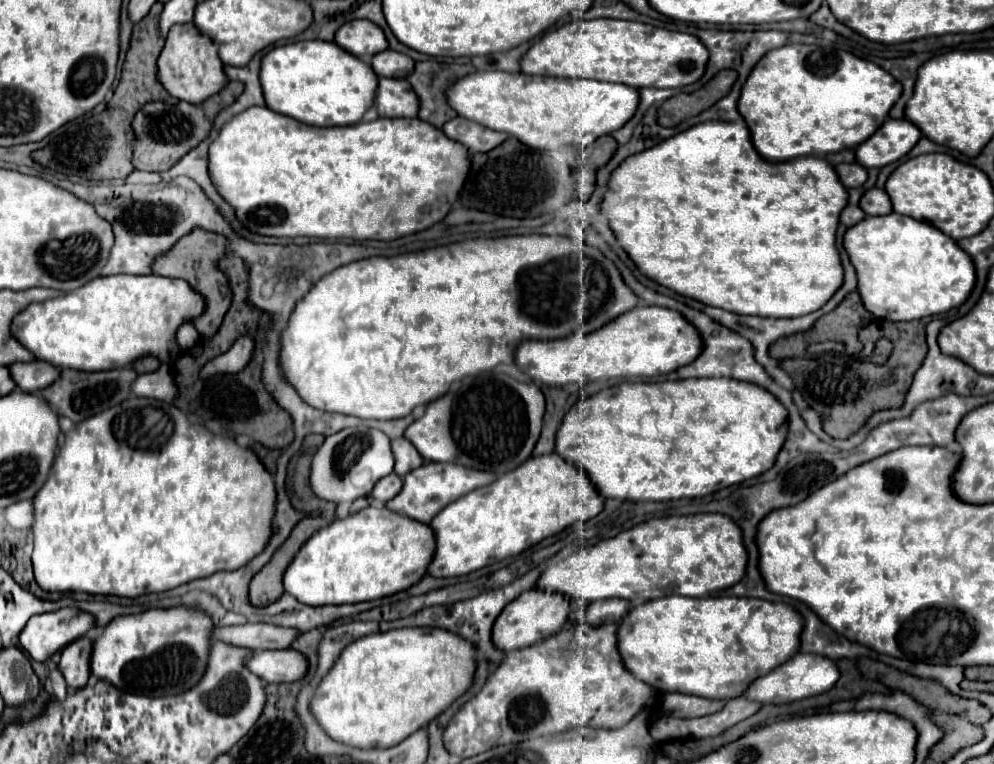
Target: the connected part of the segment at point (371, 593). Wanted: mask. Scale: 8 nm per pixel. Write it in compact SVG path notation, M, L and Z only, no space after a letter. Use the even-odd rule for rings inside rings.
M368 506L320 528L284 574L284 588L302 604L356 604L408 590L426 576L434 556L434 532L384 506Z

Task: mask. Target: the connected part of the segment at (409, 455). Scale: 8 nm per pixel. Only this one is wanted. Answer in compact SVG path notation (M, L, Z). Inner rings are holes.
M406 438L392 440L392 452L394 452L394 458L396 458L394 472L398 472L398 476L406 476L406 472L424 464L424 458L420 456L420 452Z

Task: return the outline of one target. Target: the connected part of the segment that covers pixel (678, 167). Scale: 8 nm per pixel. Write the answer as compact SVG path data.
M704 122L696 124L686 132L680 132L672 136L670 140L664 140L660 146L654 146L646 152L640 152L638 156L630 156L630 160L624 160L610 176L608 180L608 192L604 194L600 212L608 220L610 228L614 230L620 246L628 252L628 256L636 262L636 266L654 282L682 294L690 296L694 300L700 300L708 306L724 308L728 312L738 314L750 314L750 316L802 316L820 310L842 286L844 282L844 268L840 260L840 252L836 248L836 230L840 224L840 212L848 204L848 190L838 180L836 170L830 166L828 160L816 158L816 156L804 156L794 158L788 162L770 162L764 160L750 138L750 130L746 122Z

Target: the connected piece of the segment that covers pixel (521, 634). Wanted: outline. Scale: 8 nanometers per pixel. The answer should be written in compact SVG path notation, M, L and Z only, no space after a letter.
M540 588L526 590L516 600L512 600L502 610L502 614L496 618L492 640L504 652L526 648L530 644L536 644L536 642L548 638L550 634L560 632L560 628L566 624L570 612L572 612L572 608L574 608L574 602L568 600L560 592L546 592L546 590L540 590Z

